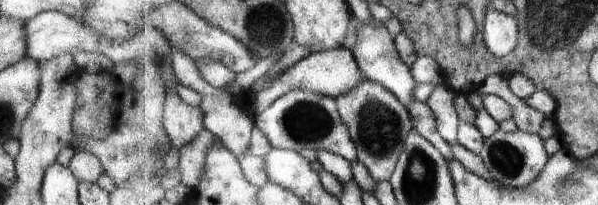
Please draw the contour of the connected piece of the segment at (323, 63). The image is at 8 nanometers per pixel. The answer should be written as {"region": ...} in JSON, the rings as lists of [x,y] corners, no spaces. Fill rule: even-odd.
{"region":[[[339,48],[338,50],[311,54],[293,67],[290,67],[287,71],[284,71],[278,77],[278,80],[272,83],[271,87],[258,91],[257,97],[255,97],[253,102],[252,111],[254,115],[257,115],[265,108],[272,106],[281,96],[297,90],[310,91],[337,99],[353,91],[353,88],[356,88],[364,79],[367,79],[367,77],[362,73],[362,68],[359,67],[358,61],[355,59],[351,49]]]}

